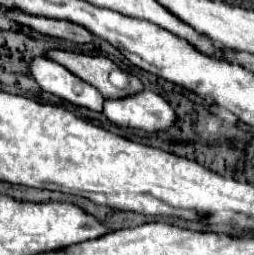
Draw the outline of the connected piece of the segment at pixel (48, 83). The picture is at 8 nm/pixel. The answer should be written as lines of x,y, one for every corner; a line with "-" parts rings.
38,57
30,63
30,75
36,79
42,91
56,95
72,105
86,107
92,111
102,111
104,99
92,85
74,77
66,67
50,61
48,57

